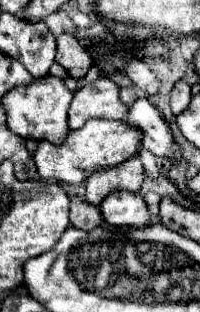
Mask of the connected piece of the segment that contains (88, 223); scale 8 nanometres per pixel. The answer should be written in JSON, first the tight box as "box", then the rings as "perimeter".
{"box":[70,195,104,231],"perimeter":[[[78,195],[70,197],[70,221],[74,227],[84,231],[92,231],[94,227],[100,227],[104,223],[100,209],[90,205],[88,201],[82,201]]]}

